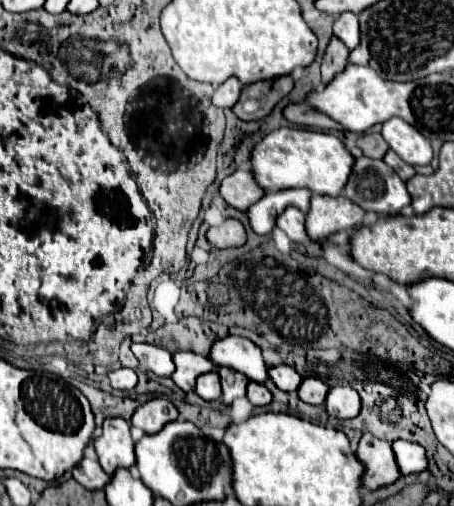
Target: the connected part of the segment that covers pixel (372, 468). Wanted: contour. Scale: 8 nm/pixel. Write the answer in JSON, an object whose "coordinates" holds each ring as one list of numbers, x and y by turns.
{"coordinates":[[364,434,356,454,366,464,366,474,362,482,368,490,378,490,382,486,394,484,402,476,396,464,394,450,386,440,378,440,376,436]]}

